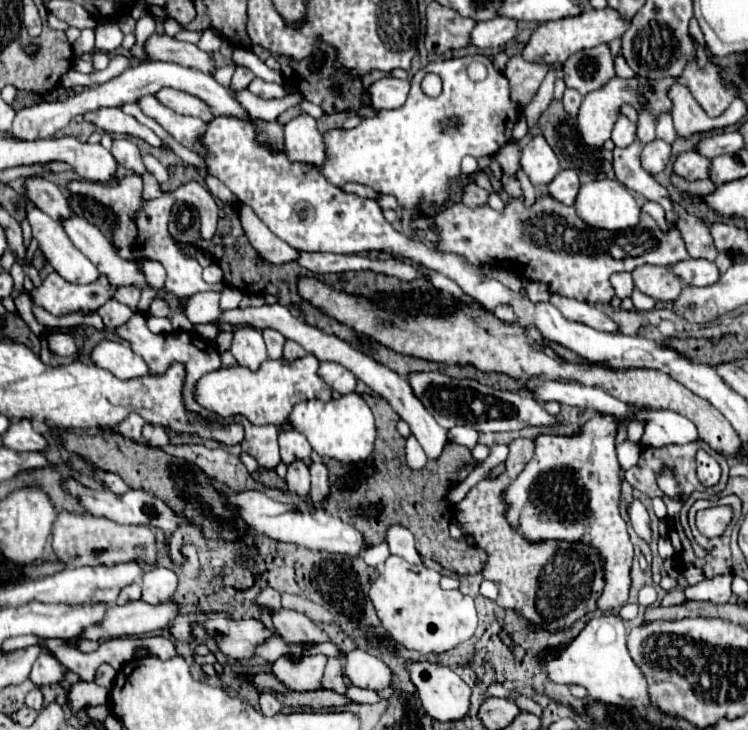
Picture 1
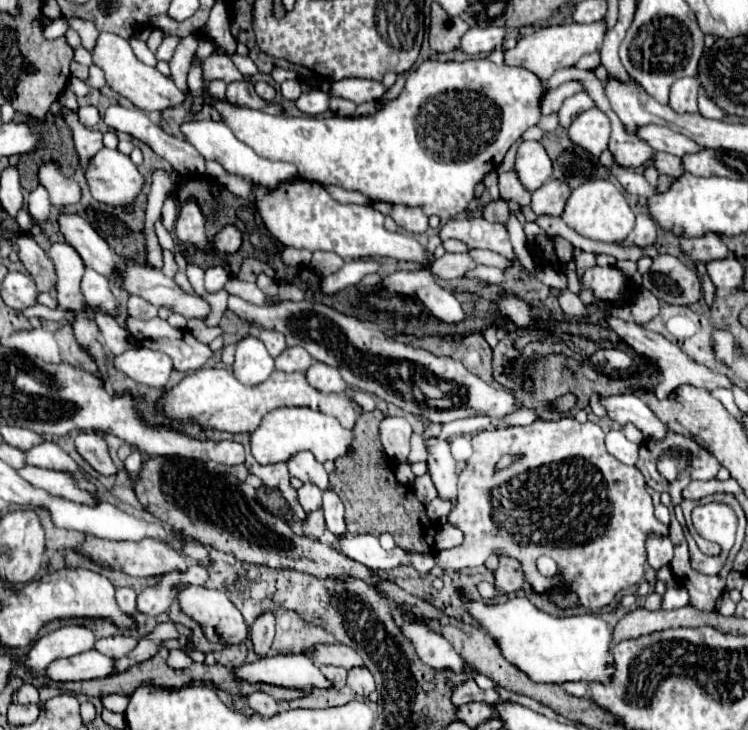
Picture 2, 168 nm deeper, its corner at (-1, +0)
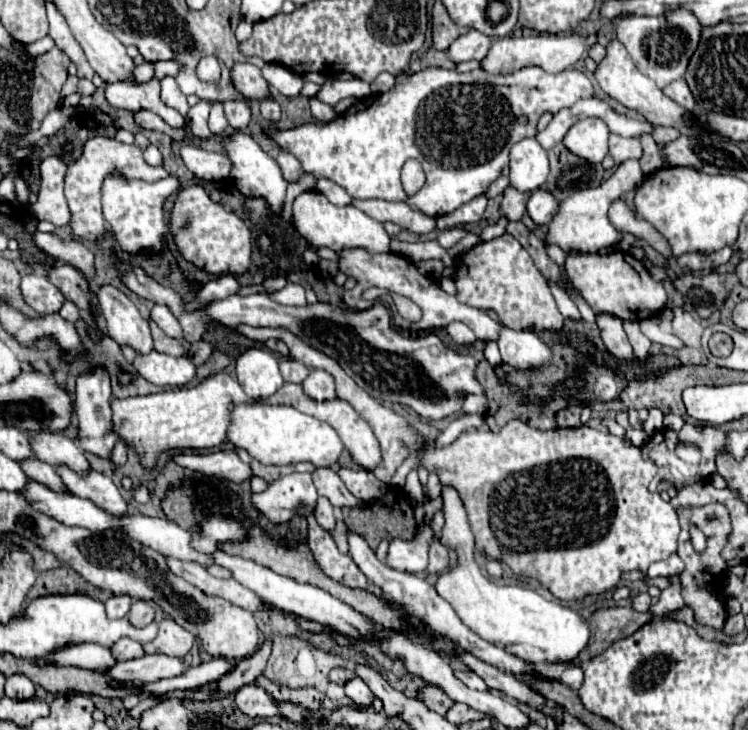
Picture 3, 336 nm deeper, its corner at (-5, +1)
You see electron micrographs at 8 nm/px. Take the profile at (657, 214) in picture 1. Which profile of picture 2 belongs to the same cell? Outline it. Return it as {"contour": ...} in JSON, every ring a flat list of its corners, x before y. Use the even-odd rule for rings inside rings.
{"contour":[[695,263,696,270,701,278,703,297,709,308,712,307,715,294,715,287,711,282,704,263]]}

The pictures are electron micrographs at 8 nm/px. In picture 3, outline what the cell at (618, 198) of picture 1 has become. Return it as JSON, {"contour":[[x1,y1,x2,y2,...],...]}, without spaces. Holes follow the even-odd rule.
{"contour":[[626,160,622,162,616,172,602,182,596,188,588,188,588,190,576,190,576,194,572,194,570,198,566,198,560,206,556,216,552,218,552,222,548,224,548,232,546,232,546,244,554,244,558,248,562,248,566,254,570,254,572,250,576,252,584,252,584,254,596,254,600,248,608,248,614,246,616,242,620,242,622,232,618,232,610,222,608,222,608,208,610,204,624,192,634,190,640,182,640,178,644,176,644,172,640,170,638,160]]}

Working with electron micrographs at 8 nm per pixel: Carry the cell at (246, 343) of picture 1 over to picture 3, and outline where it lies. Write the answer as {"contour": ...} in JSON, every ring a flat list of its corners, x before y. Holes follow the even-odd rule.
{"contour":[[250,348,236,360,238,382,248,398,268,398,284,384,278,360,266,348]]}

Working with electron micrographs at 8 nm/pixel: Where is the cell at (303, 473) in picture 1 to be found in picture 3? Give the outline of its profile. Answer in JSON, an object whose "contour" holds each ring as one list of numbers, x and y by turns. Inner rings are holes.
{"contour":[[318,498,318,506,316,506,316,520,318,524,326,530,326,532,334,532,334,526,336,526,336,520,334,520,334,514,332,514,332,504,326,500,326,498]]}

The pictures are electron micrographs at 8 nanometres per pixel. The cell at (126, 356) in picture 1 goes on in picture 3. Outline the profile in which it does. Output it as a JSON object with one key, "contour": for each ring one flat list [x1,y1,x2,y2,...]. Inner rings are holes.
{"contour":[[152,350,150,354,138,354,132,366,142,378,158,386,180,388,196,380,196,366,184,356,174,358]]}

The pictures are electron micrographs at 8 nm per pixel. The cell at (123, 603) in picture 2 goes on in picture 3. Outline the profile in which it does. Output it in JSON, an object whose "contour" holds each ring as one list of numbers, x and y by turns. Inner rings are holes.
{"contour":[[110,596,104,606,106,606,108,618,116,620,116,618,124,618,128,614,130,604,132,604,132,600,128,596]]}

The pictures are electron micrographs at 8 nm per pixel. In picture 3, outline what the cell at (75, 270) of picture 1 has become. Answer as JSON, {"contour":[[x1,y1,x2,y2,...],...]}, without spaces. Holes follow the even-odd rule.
{"contour":[[102,286,98,292,98,310,106,320,108,334,120,344,130,346,136,354,152,350,152,334,134,302,114,286]]}

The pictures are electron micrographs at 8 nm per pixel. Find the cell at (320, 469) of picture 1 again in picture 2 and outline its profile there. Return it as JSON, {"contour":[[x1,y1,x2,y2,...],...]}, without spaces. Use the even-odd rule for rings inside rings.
{"contour":[[330,487,324,489,324,495,322,495,322,511,324,511,324,517,326,517,326,527,334,535,344,535,346,533,344,505,342,505,340,497]]}

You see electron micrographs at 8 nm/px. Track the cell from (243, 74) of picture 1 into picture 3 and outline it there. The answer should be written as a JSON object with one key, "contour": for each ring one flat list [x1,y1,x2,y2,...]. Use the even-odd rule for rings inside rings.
{"contour":[[240,100,240,102,224,102,224,114,228,124,234,130,244,130,250,122,250,106,248,100]]}

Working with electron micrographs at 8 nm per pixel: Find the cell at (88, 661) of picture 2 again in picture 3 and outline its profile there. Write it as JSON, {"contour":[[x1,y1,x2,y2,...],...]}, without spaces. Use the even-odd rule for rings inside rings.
{"contour":[[150,654,136,660,116,662,114,668,106,672,108,678,116,678,118,682,156,682,160,678,172,678,180,676,186,670,186,664,182,658,172,658,166,654]]}

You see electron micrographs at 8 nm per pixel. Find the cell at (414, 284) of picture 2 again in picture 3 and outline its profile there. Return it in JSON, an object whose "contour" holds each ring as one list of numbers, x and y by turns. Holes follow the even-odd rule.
{"contour":[[452,322,446,330,448,330,448,334,452,336,452,340,454,340,454,342,460,342,462,346,470,346,470,344,476,342,474,332,472,332,468,326,464,326,462,322]]}

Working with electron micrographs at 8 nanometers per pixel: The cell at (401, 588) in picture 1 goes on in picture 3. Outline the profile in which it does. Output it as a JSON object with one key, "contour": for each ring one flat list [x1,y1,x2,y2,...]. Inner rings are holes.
{"contour":[[456,670,456,678,460,678,468,688,474,688,474,690,482,690,482,692,486,692,488,690,488,686,486,686,486,682,480,678,480,676,476,676,476,674,472,674,472,670]]}

